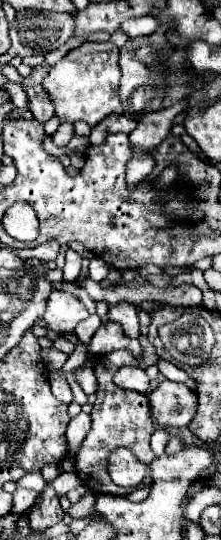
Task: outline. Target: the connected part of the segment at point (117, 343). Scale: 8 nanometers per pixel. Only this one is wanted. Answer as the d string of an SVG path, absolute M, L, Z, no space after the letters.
M114 323L100 325L100 329L94 333L92 343L88 345L88 351L92 355L104 355L116 349L130 349L130 351L140 351L140 343L136 339L128 339L122 335L122 329Z

